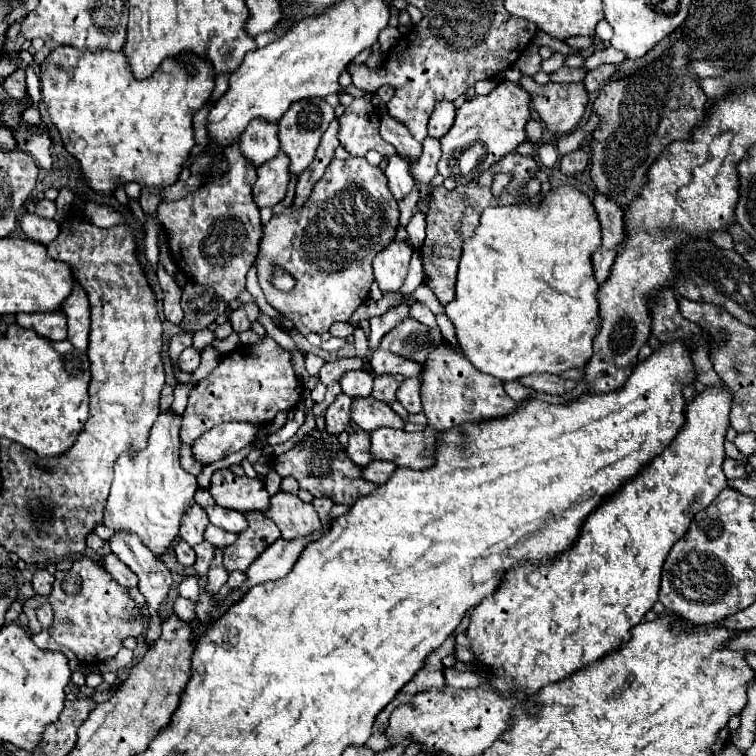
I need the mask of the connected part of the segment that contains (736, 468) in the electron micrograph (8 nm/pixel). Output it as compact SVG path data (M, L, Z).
M726 459L724 461L724 473L726 473L728 479L744 477L744 463L742 461L734 461L734 459Z

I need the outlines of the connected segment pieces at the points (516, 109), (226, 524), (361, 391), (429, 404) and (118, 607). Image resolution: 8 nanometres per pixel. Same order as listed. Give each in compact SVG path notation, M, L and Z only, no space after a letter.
M500 81L490 95L476 95L466 101L460 109L456 109L452 129L440 139L442 157L438 161L438 173L442 177L452 177L460 185L470 183L526 139L524 125L528 119L530 95L516 83Z
M220 505L206 507L204 511L206 511L210 523L214 523L216 527L222 527L222 529L232 531L232 533L240 533L240 531L246 531L248 529L248 521L246 521L244 513L240 513L240 511L224 509Z
M348 371L342 381L340 381L340 387L342 387L342 393L346 393L348 397L368 397L372 393L372 379L374 375L368 373L368 371Z
M444 341L444 347L438 347L438 351L432 351L432 355L426 359L426 363L422 365L420 383L422 383L424 415L428 417L428 423L434 427L438 435L446 429L460 427L468 421L486 421L504 417L516 409L516 403L506 395L502 381L498 381L492 375L480 373L448 341Z
M92 557L76 561L68 571L56 571L52 593L48 597L34 595L22 605L22 611L28 615L28 629L32 635L42 629L36 619L36 609L46 601L54 609L54 625L50 629L52 639L68 647L84 665L102 663L114 657L122 647L122 639L140 637L146 631L146 619L136 611L133 599Z

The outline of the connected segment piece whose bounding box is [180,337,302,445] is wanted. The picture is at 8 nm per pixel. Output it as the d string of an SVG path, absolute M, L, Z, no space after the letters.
M262 337L254 345L240 345L222 355L210 375L190 391L180 425L180 439L188 445L194 445L204 431L228 421L268 425L274 421L276 413L294 409L300 403L300 397L302 381L296 379L292 353L280 347L272 337Z

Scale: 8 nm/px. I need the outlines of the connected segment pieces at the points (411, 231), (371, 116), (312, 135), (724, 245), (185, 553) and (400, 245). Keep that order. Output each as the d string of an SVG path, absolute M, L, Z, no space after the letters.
M414 213L414 217L412 217L410 223L406 225L408 241L410 241L410 245L412 245L414 249L420 249L422 243L424 243L424 237L426 237L426 233L424 233L424 227L426 227L424 219L426 219L426 215L422 215L422 213Z
M354 99L338 117L338 141L352 157L362 157L370 149L376 149L382 155L396 153L378 133L380 115L377 109L366 99Z
M302 99L284 113L284 119L280 119L278 123L278 141L280 141L280 151L284 151L290 159L288 165L290 175L300 175L312 163L320 137L324 135L334 117L336 117L334 109L324 99Z
M718 231L710 234L710 240L722 249L733 249L734 242L728 232Z
M180 541L174 547L174 553L176 553L178 563L182 563L182 565L192 565L194 563L194 549L186 541Z
M392 241L384 251L374 257L372 269L382 291L398 293L400 285L406 279L410 257L412 247L406 241Z

